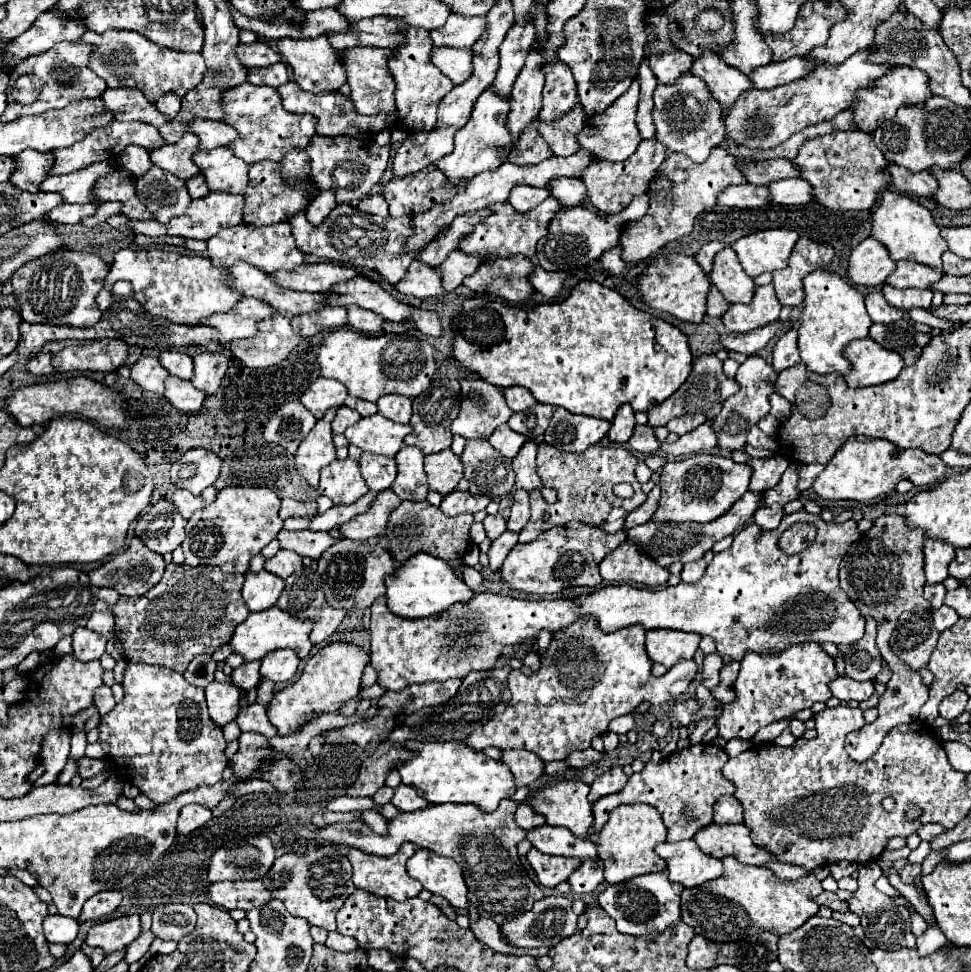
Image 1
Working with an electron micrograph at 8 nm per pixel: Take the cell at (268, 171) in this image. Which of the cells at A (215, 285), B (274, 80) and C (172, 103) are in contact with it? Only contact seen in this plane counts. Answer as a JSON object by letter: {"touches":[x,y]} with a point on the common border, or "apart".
{"A":"apart","B":"apart","C":"apart"}

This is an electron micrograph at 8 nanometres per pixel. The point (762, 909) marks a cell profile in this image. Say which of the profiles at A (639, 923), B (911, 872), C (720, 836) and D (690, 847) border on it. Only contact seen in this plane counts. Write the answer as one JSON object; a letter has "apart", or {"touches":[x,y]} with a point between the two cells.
{"A":{"touches":[680,904]},"B":"apart","C":{"touches":[742,862]},"D":{"touches":[709,880]}}

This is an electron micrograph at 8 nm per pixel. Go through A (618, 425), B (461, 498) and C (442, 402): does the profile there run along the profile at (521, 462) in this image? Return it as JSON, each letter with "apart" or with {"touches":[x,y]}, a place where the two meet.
{"A":"apart","B":"apart","C":"apart"}

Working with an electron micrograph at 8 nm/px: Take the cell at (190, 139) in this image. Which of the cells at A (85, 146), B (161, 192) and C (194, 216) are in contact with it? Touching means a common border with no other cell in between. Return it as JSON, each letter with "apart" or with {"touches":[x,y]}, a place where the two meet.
{"A":{"touches":[159,147]},"B":{"touches":[170,172]},"C":"apart"}

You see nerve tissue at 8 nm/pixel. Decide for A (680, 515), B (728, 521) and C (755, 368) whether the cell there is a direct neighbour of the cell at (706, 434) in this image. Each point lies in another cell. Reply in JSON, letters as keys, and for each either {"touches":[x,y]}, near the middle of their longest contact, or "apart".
{"A":{"touches":[697,453]},"B":"apart","C":{"touches":[714,432]}}

